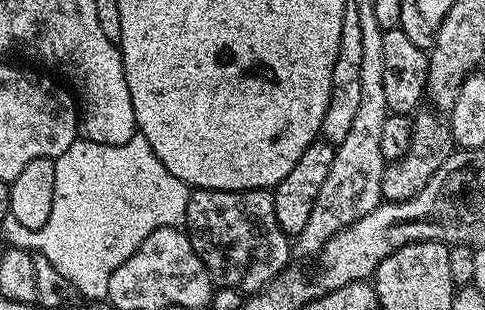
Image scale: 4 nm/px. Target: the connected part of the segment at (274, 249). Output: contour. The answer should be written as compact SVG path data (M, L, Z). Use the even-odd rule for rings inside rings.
M195 188L188 198L184 224L196 254L204 262L210 279L217 287L235 288L237 292L253 294L268 282L272 282L272 278L279 276L291 263L291 237L280 226L280 222L276 222L274 194L265 188L253 188L243 192Z

